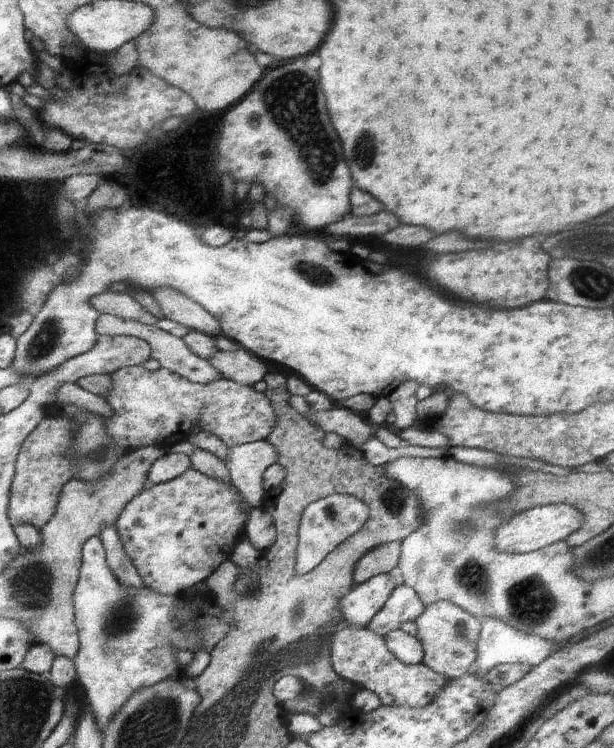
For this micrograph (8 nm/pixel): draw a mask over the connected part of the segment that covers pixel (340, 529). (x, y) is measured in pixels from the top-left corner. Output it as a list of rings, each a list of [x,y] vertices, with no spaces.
[[[345,494],[328,495],[309,504],[304,509],[297,528],[295,574],[303,575],[314,570],[342,541],[361,530],[369,519],[369,512],[370,508],[365,502]]]

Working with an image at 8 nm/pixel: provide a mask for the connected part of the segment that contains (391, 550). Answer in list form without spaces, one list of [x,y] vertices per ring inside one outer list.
[[[401,542],[380,543],[377,547],[363,554],[353,568],[353,582],[362,584],[382,573],[389,573],[396,567],[401,555]]]

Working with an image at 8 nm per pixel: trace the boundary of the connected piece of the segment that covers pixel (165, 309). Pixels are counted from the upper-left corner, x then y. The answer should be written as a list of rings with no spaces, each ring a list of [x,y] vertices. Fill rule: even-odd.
[[[170,287],[150,291],[158,301],[164,318],[184,324],[192,330],[217,338],[220,335],[220,323],[205,308],[190,297],[177,293]]]

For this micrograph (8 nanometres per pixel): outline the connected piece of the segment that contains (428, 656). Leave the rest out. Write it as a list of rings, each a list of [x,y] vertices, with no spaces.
[[[438,601],[428,605],[415,618],[415,637],[422,643],[423,663],[448,680],[468,674],[470,664],[476,660],[477,642],[481,631],[481,622],[468,614],[463,608],[448,601]]]

